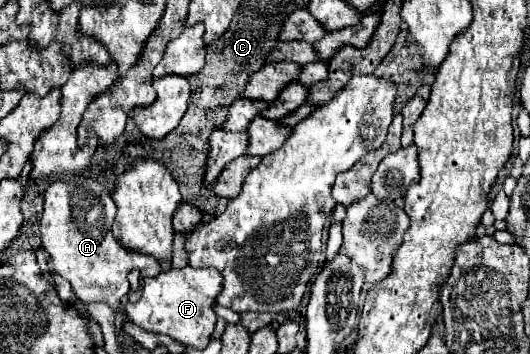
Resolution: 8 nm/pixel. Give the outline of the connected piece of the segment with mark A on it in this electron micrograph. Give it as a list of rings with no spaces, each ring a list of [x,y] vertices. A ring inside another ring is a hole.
[[[75,174],[69,180],[51,182],[43,196],[45,202],[39,230],[43,248],[49,254],[49,270],[69,280],[81,302],[105,302],[117,310],[121,298],[129,292],[127,274],[131,268],[139,268],[143,278],[161,272],[155,258],[127,250],[113,238],[111,224],[115,220],[117,206],[103,184]]]

